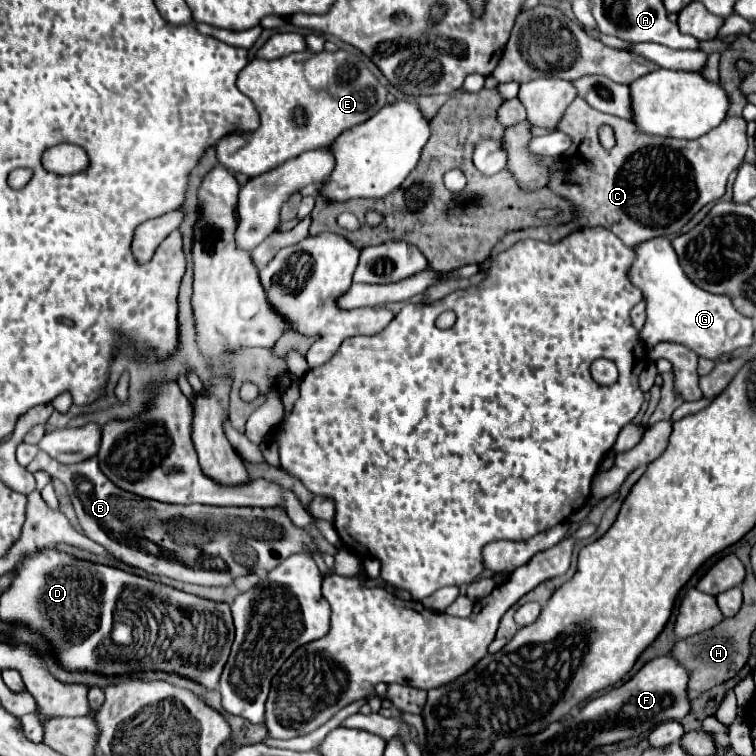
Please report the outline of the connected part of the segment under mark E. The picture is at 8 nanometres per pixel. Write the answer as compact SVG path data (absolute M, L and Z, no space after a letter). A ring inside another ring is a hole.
M300 51L274 61L254 59L240 71L236 85L246 97L252 99L260 115L260 125L256 131L244 131L244 133L232 131L224 135L216 143L216 157L218 163L228 171L242 173L248 177L258 177L260 173L268 173L280 167L280 163L298 157L308 149L328 147L342 131L352 129L354 125L360 125L368 121L372 115L376 115L378 109L386 105L386 93L388 93L386 87L370 73L370 69L354 53L348 51L334 51L334 53Z

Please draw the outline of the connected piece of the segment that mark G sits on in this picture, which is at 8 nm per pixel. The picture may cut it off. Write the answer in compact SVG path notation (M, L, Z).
M654 237L652 241L644 241L644 245L636 245L634 253L636 261L630 267L628 277L632 285L642 289L646 301L646 323L638 337L648 351L654 349L660 341L672 341L692 349L700 357L716 361L720 355L752 343L754 321L742 313L736 313L730 297L712 295L694 285L680 269L680 261L668 237Z

